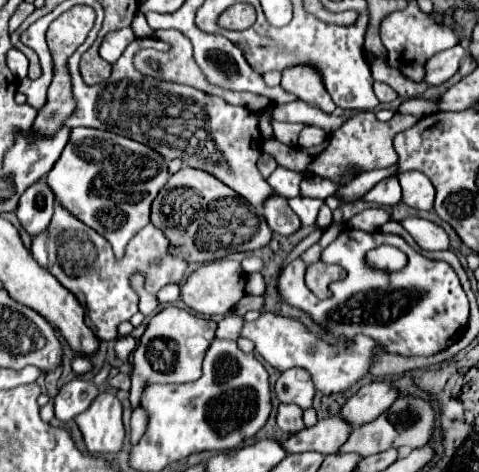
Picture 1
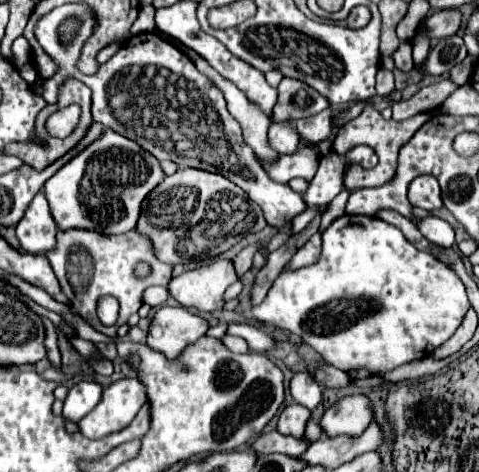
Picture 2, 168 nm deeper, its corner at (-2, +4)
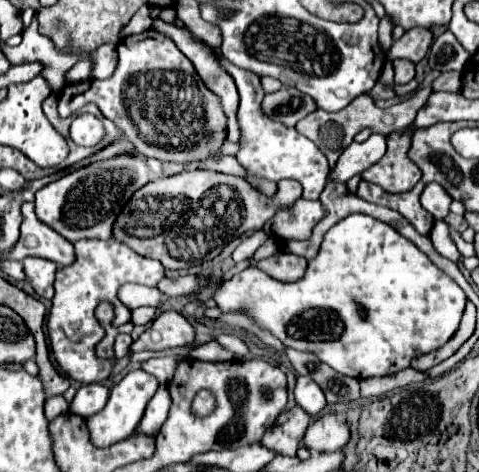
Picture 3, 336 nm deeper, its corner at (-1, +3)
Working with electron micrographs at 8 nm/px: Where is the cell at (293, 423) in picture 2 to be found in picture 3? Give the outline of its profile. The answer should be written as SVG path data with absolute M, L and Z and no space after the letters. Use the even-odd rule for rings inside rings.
M293 406L291 410L283 412L277 418L277 424L265 432L261 444L265 444L265 448L273 448L273 452L281 456L295 456L309 422L311 416L301 406Z

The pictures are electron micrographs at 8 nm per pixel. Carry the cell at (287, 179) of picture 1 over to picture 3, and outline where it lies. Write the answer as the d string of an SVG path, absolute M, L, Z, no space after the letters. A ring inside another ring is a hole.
M227 60L221 62L223 68L233 76L237 90L239 90L239 110L237 110L237 120L241 128L241 148L235 154L237 162L245 168L247 174L259 176L271 182L279 182L283 178L293 178L303 186L303 198L307 200L319 200L319 194L323 192L329 176L329 164L323 152L307 140L303 134L299 134L295 128L287 128L275 120L269 120L261 112L261 98L265 96L261 88L261 78L253 72L245 72Z

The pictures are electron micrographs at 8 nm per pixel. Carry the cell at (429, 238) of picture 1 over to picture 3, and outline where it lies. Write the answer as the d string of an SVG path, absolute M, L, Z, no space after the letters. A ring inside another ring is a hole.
M437 220L437 222L435 222L435 226L433 226L433 230L431 230L431 242L433 242L435 250L437 250L441 256L445 256L445 258L449 258L449 260L453 260L453 262L459 262L459 260L461 260L461 254L457 252L457 246L455 246L455 242L451 240L449 228L447 228L447 224L445 224L443 220Z

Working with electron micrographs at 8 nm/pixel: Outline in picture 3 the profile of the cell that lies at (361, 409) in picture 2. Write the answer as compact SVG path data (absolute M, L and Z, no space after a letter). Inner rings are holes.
M325 414L313 424L309 424L301 446L315 452L335 452L341 450L349 440L347 422L337 422L335 414Z

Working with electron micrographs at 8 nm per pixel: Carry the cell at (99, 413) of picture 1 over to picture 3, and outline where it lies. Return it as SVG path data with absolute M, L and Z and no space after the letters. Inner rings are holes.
M145 370L129 372L119 384L115 384L111 388L111 396L109 396L107 406L87 420L93 444L99 448L105 448L105 446L113 446L113 444L129 438L137 430L137 426L145 414L145 406L153 398L153 394L157 392L157 386L159 386L157 378L147 374Z

